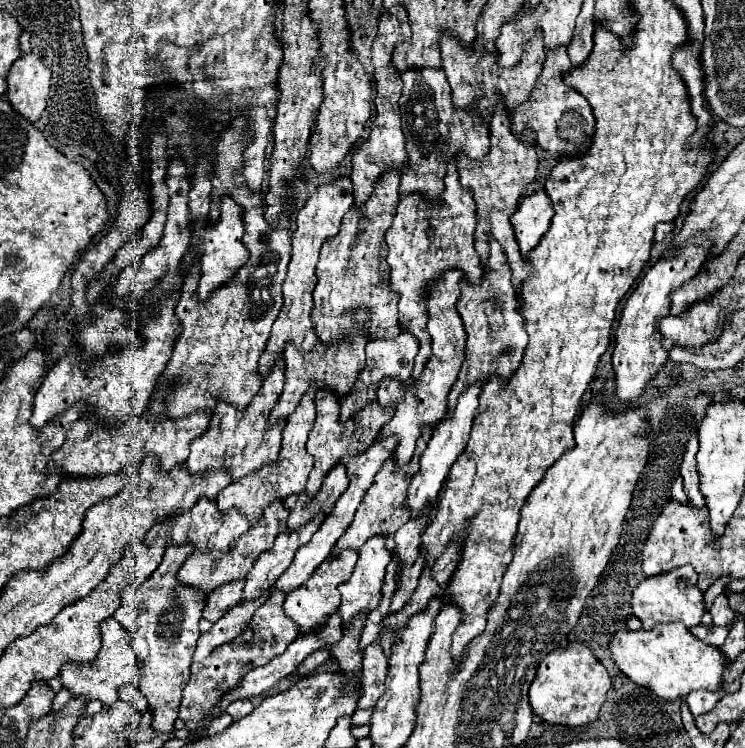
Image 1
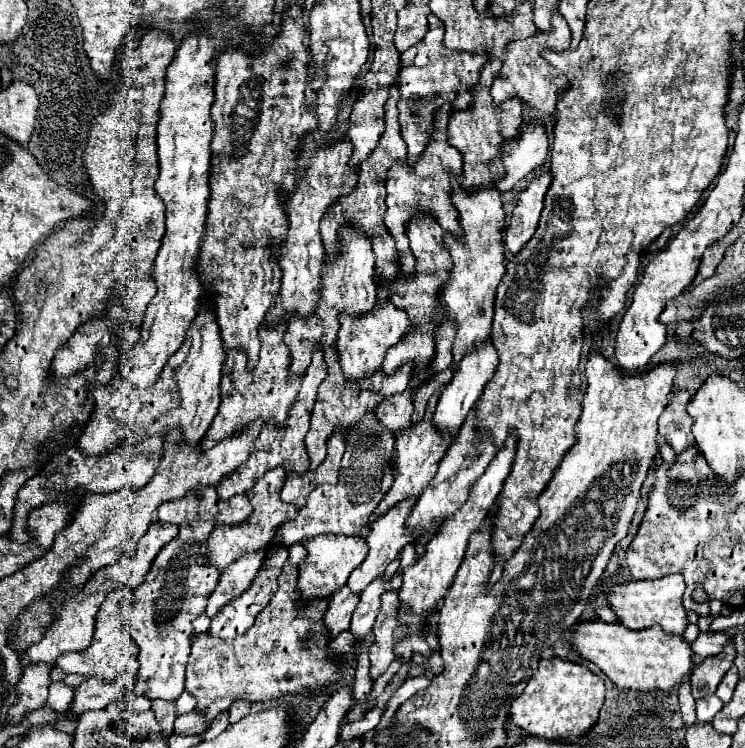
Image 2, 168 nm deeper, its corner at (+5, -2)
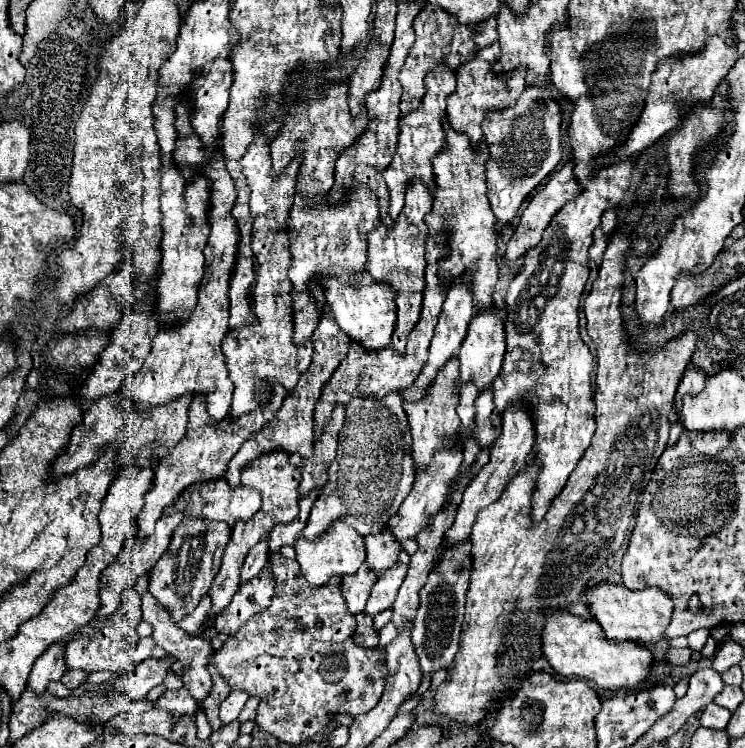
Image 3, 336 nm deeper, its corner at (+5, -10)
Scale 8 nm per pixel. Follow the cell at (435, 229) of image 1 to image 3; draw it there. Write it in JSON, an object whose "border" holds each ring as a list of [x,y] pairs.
{"border":[[[440,64],[436,68],[432,68],[428,74],[426,74],[426,80],[424,80],[424,88],[426,88],[426,94],[422,98],[422,104],[418,110],[406,114],[402,120],[400,120],[400,136],[398,136],[398,148],[396,148],[396,154],[390,162],[390,166],[384,170],[384,180],[390,188],[390,216],[392,218],[398,218],[402,206],[404,206],[404,194],[406,194],[406,186],[408,186],[408,180],[412,176],[418,176],[422,178],[430,192],[434,190],[434,174],[432,174],[432,164],[430,164],[430,158],[444,146],[444,130],[442,130],[442,114],[446,111],[446,98],[448,94],[452,94],[452,90],[456,90],[456,76],[454,72],[446,66],[446,64]]]}

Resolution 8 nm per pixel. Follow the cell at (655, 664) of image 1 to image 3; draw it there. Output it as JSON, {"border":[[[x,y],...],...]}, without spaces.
{"border":[[[546,612],[546,626],[542,630],[542,652],[552,666],[552,670],[564,678],[588,678],[596,682],[604,690],[630,690],[638,686],[646,676],[652,666],[652,654],[636,644],[636,642],[612,642],[604,638],[604,630],[600,630],[600,624],[596,620],[586,620],[580,616],[572,616],[570,612]]]}

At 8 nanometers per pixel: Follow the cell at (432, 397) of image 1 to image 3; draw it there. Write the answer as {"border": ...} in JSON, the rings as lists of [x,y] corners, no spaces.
{"border":[[[412,178],[406,188],[406,204],[400,212],[400,216],[394,222],[393,229],[378,226],[376,230],[368,232],[368,262],[366,270],[376,276],[376,280],[388,282],[398,292],[398,320],[392,334],[392,346],[394,350],[404,354],[408,332],[412,326],[416,326],[422,310],[422,290],[424,290],[424,244],[428,238],[428,226],[424,222],[424,216],[432,210],[432,196],[428,192],[428,186],[420,178]]]}

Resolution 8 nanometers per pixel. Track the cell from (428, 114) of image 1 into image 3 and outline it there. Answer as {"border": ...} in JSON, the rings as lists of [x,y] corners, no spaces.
{"border":[[[426,4],[424,10],[414,18],[414,32],[416,32],[416,42],[412,44],[412,48],[406,56],[406,62],[400,70],[400,76],[398,76],[398,80],[404,88],[402,98],[400,98],[402,114],[408,114],[408,110],[416,110],[416,106],[420,106],[420,98],[424,96],[424,76],[428,74],[428,70],[432,66],[436,66],[436,62],[448,62],[448,66],[452,70],[456,70],[456,66],[460,66],[460,62],[466,62],[476,52],[480,52],[482,48],[486,48],[498,40],[496,16],[492,16],[490,20],[484,20],[480,24],[466,26],[466,24],[460,24],[456,16],[448,14],[440,6],[432,6],[432,4]]]}

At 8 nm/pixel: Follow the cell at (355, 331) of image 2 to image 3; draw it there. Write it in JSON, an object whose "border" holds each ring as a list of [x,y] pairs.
{"border":[[[364,270],[360,278],[354,278],[348,284],[328,278],[324,282],[324,294],[334,320],[354,342],[360,342],[366,350],[382,350],[392,342],[396,322],[396,290],[392,286],[378,282]]]}

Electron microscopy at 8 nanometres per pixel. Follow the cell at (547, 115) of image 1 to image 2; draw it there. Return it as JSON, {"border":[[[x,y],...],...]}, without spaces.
{"border":[[[556,14],[556,22],[552,22],[552,32],[550,34],[540,34],[538,32],[534,38],[512,42],[512,46],[508,48],[508,58],[504,60],[502,70],[498,72],[498,76],[492,84],[494,104],[500,106],[504,100],[508,100],[512,96],[520,96],[520,100],[526,108],[532,108],[532,110],[538,110],[538,112],[550,112],[550,116],[554,116],[556,114],[556,104],[560,102],[562,94],[568,90],[568,79],[556,68],[544,68],[546,62],[542,60],[540,52],[546,50],[546,48],[562,52],[562,50],[568,50],[568,46],[570,46],[568,24],[564,22],[564,18],[560,18],[560,14]]]}

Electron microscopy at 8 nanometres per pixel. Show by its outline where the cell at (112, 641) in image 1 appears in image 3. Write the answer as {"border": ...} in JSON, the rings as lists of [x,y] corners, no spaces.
{"border":[[[134,586],[126,588],[120,606],[116,608],[114,614],[110,614],[106,620],[94,618],[86,626],[82,626],[76,634],[70,636],[66,644],[66,666],[68,670],[80,668],[84,672],[96,672],[96,670],[108,670],[108,672],[126,672],[132,670],[132,652],[138,646],[138,634],[136,626],[142,620],[142,610],[140,610],[140,594],[134,590]]]}

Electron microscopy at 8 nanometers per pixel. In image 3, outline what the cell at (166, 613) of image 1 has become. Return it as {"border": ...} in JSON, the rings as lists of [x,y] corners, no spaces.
{"border":[[[184,516],[172,534],[172,542],[150,572],[148,592],[172,614],[172,620],[188,616],[208,592],[214,576],[220,570],[222,554],[230,540],[230,526],[226,522],[208,522],[202,518]]]}

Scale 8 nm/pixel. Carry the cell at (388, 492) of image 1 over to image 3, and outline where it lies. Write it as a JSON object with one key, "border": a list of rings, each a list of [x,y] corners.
{"border":[[[454,356],[452,360],[448,360],[438,376],[432,380],[432,386],[426,390],[426,394],[416,400],[416,402],[404,402],[404,410],[408,414],[410,420],[410,428],[412,428],[412,458],[416,464],[416,470],[422,470],[424,466],[428,466],[428,462],[432,460],[432,454],[444,446],[448,446],[448,436],[458,432],[460,420],[456,414],[456,406],[458,406],[458,392],[456,392],[456,378],[460,376],[460,362],[458,356]]]}

